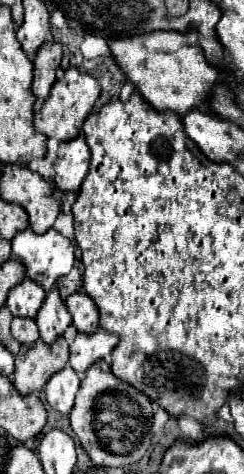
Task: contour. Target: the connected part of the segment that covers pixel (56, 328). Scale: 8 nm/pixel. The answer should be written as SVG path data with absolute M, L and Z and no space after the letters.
M52 288L36 316L36 324L38 324L38 332L40 338L46 344L52 344L58 336L62 336L66 332L66 328L72 324L72 316L66 310L60 292L56 288Z

